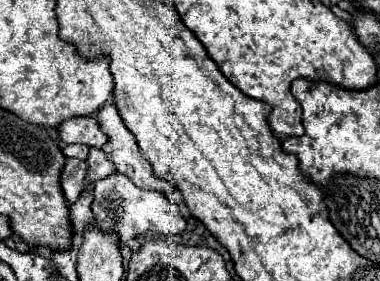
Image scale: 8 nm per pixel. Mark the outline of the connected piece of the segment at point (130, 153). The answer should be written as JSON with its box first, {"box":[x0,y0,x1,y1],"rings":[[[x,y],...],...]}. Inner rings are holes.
{"box":[96,104,174,194],"rings":[[[106,104],[100,114],[96,114],[100,126],[104,126],[104,132],[110,136],[110,142],[102,146],[110,162],[116,166],[116,172],[132,178],[132,182],[142,190],[160,190],[164,194],[172,192],[174,186],[170,182],[164,182],[154,176],[152,166],[144,160],[134,134],[124,126],[118,110],[114,104]]]}

